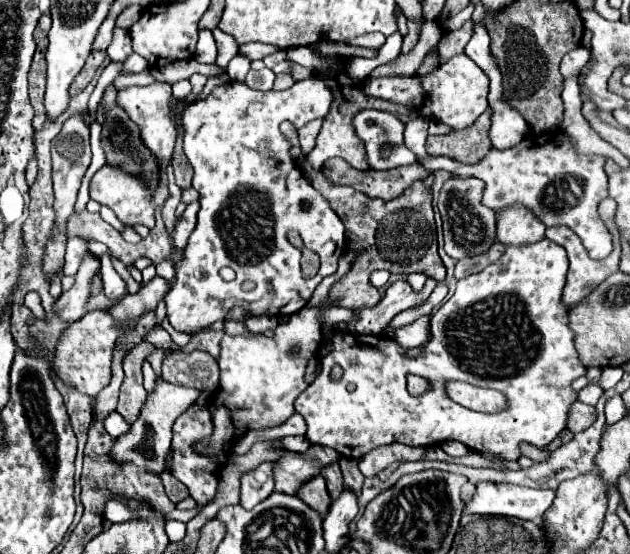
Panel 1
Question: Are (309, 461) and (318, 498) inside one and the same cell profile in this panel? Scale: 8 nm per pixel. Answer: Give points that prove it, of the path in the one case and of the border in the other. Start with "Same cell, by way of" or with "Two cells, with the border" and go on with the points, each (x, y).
Two cells, with the border (296, 495), (302, 484), (320, 474)

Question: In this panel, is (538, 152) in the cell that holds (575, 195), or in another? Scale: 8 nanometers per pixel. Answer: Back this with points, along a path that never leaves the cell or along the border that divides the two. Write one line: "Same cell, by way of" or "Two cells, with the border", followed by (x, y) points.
Same cell, by way of (573, 185)

